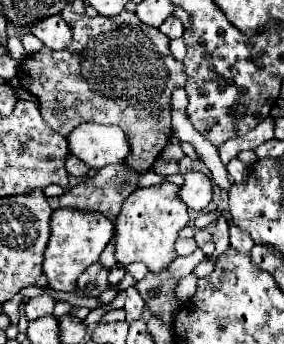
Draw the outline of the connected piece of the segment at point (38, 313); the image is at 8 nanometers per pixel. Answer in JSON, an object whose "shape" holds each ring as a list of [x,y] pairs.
{"shape":[[[41,295],[41,297],[33,297],[25,303],[25,317],[29,321],[37,319],[37,317],[45,317],[53,313],[53,305],[55,301],[49,295]]]}

